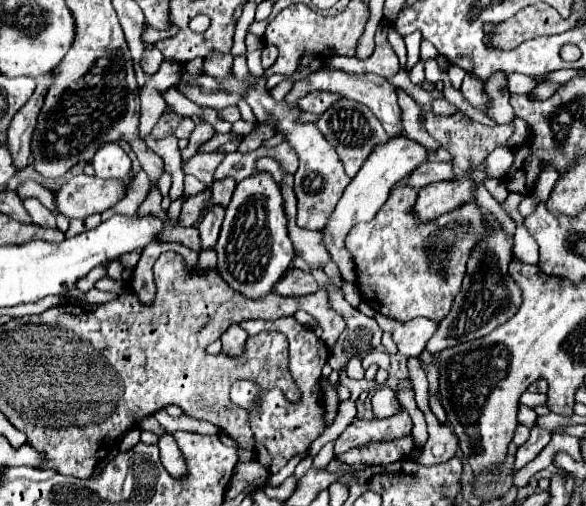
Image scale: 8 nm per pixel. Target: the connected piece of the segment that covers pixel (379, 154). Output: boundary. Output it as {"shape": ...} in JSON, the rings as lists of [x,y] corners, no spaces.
{"shape":[[[399,133],[399,135],[393,135],[389,137],[385,143],[377,143],[377,147],[373,147],[373,151],[369,153],[369,157],[365,159],[361,171],[355,175],[355,179],[347,185],[341,201],[337,203],[329,223],[325,225],[323,229],[323,235],[325,235],[325,245],[331,253],[331,259],[339,265],[343,277],[347,281],[355,281],[355,273],[353,273],[353,259],[349,255],[349,251],[345,249],[345,237],[349,233],[349,229],[355,225],[355,223],[361,223],[361,221],[369,221],[377,215],[379,207],[385,205],[387,197],[389,197],[389,191],[391,187],[401,181],[403,177],[407,177],[417,165],[421,165],[425,161],[425,147],[413,139],[409,139],[405,133]]]}

